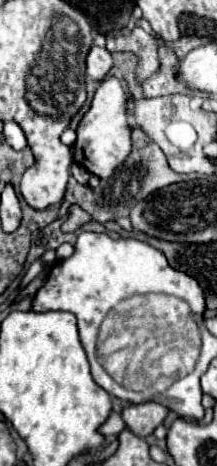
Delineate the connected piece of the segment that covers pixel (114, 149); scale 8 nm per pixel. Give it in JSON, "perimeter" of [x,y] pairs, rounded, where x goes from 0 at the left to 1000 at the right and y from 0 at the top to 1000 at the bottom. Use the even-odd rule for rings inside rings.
{"perimeter":[[[484,165],[419,212],[410,238],[382,247],[346,281],[355,303],[327,315],[336,341],[456,384],[493,384],[548,354],[567,354],[567,345],[604,328],[604,268],[576,221],[585,221],[585,200],[558,174],[530,165]]]}

